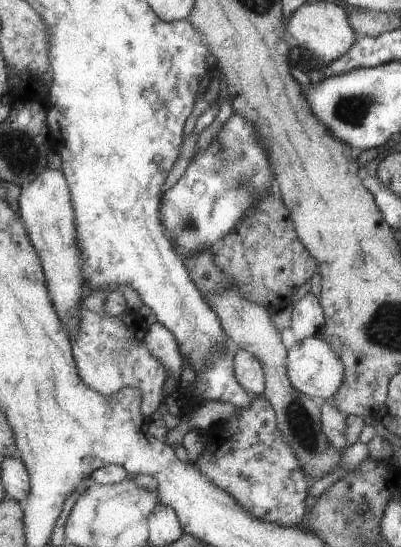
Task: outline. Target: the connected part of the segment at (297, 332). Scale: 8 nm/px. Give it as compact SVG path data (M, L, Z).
M309 292L298 301L289 305L290 324L289 329L295 341L310 338L323 325L324 315L318 302Z

